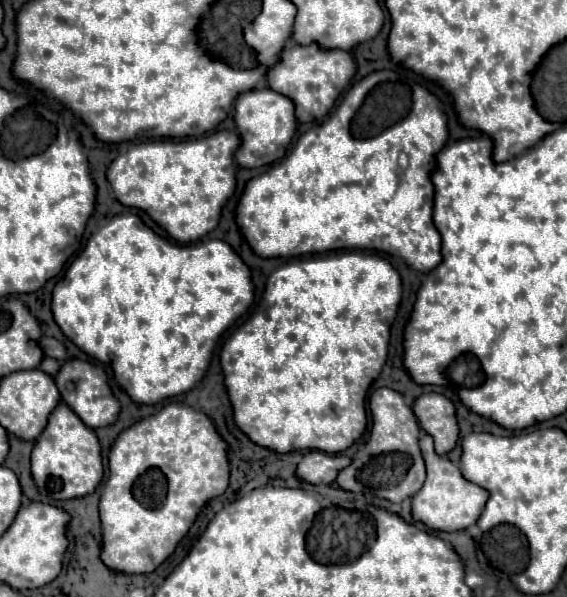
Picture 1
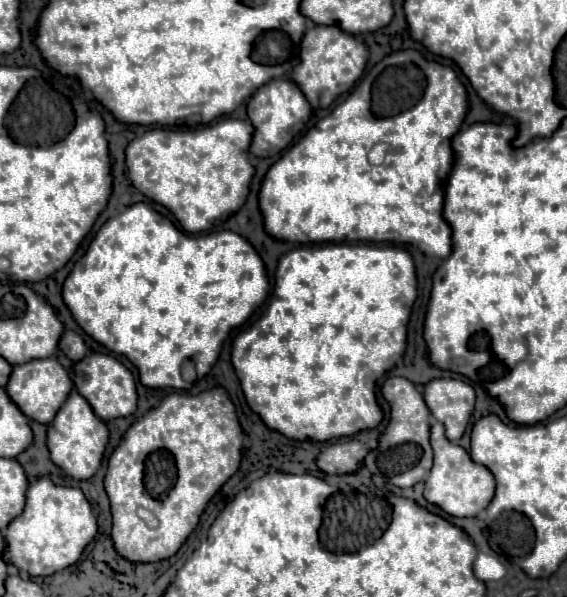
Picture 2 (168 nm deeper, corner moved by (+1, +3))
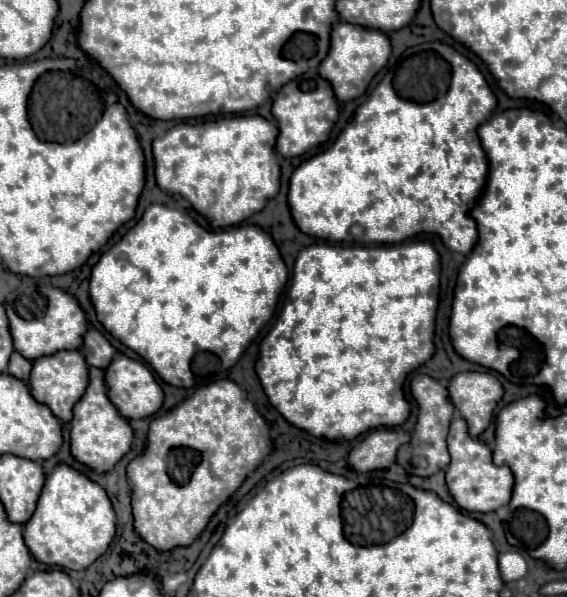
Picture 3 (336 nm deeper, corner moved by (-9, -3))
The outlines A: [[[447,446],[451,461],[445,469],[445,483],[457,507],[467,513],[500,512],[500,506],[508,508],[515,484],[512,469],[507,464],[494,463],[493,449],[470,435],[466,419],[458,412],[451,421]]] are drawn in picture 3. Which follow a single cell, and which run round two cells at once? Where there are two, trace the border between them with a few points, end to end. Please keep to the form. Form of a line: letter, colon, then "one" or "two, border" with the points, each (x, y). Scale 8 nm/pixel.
A: one

